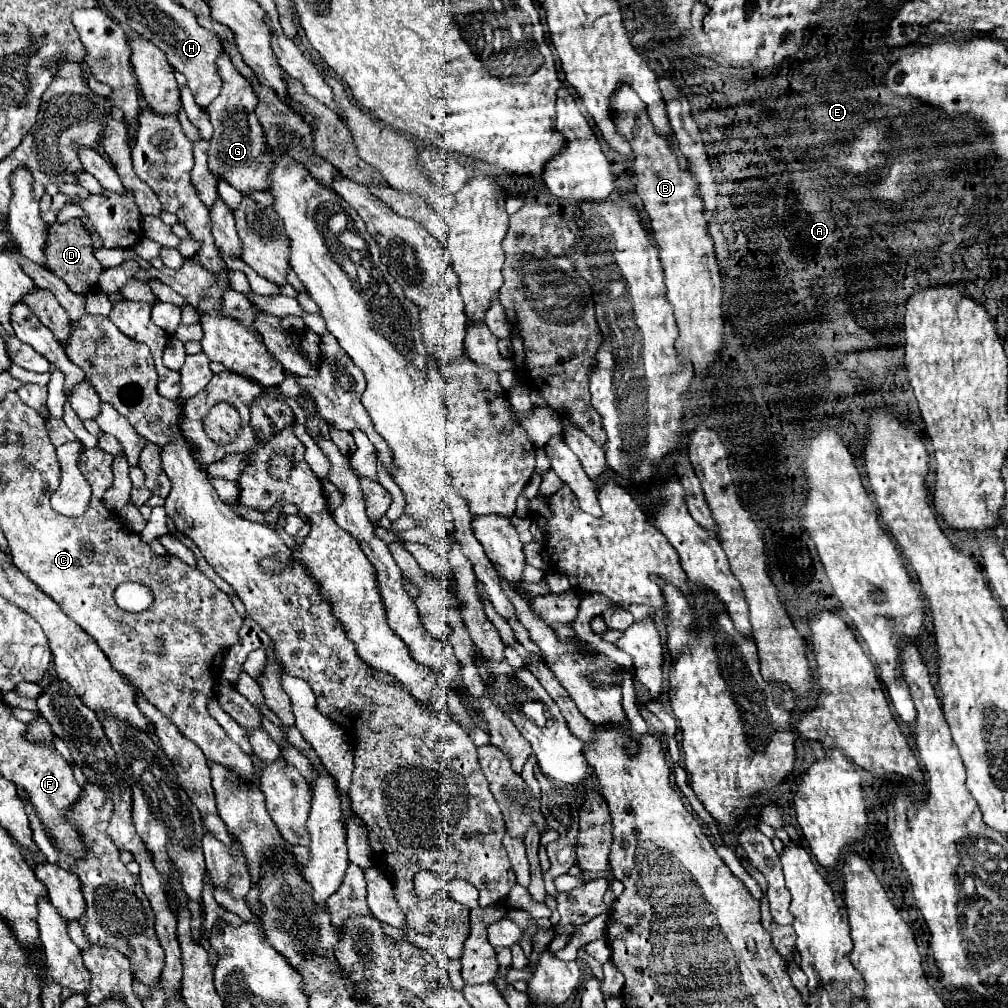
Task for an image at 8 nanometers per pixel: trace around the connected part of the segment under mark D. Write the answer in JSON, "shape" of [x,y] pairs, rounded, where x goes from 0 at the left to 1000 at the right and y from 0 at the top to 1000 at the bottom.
{"shape":[[[65,219],[54,221],[48,225],[48,247],[44,247],[46,263],[52,271],[56,271],[73,291],[87,291],[95,287],[97,275],[103,269],[101,261],[93,255],[89,235],[81,227],[79,219]]]}

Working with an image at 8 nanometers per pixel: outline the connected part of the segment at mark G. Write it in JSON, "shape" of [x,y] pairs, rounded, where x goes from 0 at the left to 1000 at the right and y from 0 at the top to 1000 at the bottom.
{"shape":[[[220,51],[220,55],[214,59],[214,68],[220,78],[220,90],[218,94],[206,104],[204,112],[208,114],[208,122],[212,124],[212,134],[208,138],[208,150],[206,150],[206,164],[214,178],[224,178],[228,184],[232,184],[238,191],[246,191],[248,188],[266,188],[266,168],[268,158],[264,154],[262,146],[262,130],[258,128],[258,122],[254,120],[254,92],[250,84],[244,80],[244,76],[238,76],[234,72],[230,61],[226,61],[226,55]]]}

